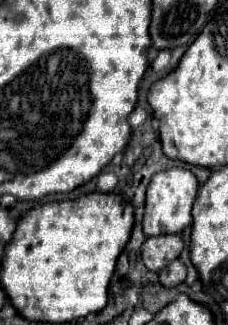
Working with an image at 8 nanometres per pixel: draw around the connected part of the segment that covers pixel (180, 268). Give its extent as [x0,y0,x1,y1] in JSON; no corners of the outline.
[159,258,187,288]

